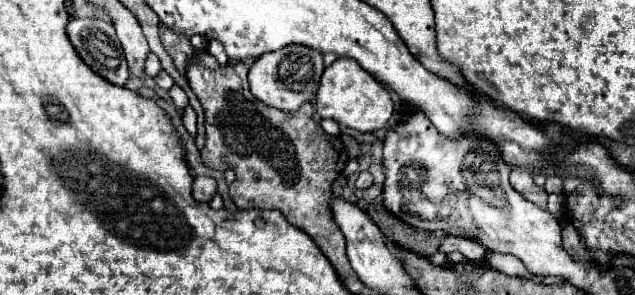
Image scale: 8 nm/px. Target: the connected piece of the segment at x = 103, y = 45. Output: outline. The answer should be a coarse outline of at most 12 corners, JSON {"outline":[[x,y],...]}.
{"outline":[[71,19],[67,35],[95,73],[125,85],[129,67],[111,23]]}

